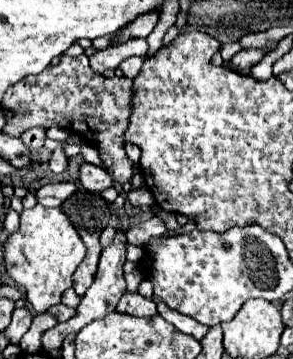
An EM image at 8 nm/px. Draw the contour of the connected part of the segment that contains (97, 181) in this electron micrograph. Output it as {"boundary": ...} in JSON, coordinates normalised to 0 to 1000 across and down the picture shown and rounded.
{"boundary":[[[283,454],[276,460],[276,471],[270,471],[270,504],[276,504],[276,515],[297,532],[331,532],[331,538],[386,515],[379,487],[358,471],[345,471],[345,465],[317,460],[317,454]]]}

